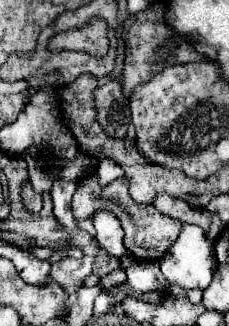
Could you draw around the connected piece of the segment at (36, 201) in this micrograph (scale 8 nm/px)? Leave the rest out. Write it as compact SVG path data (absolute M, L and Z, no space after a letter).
M25 182L25 184L23 184L23 188L21 188L21 198L23 198L23 204L27 206L27 210L29 210L29 212L33 212L33 214L37 214L37 212L41 210L41 206L43 206L41 194L33 192L33 188L31 188L31 184L29 184L29 182Z

